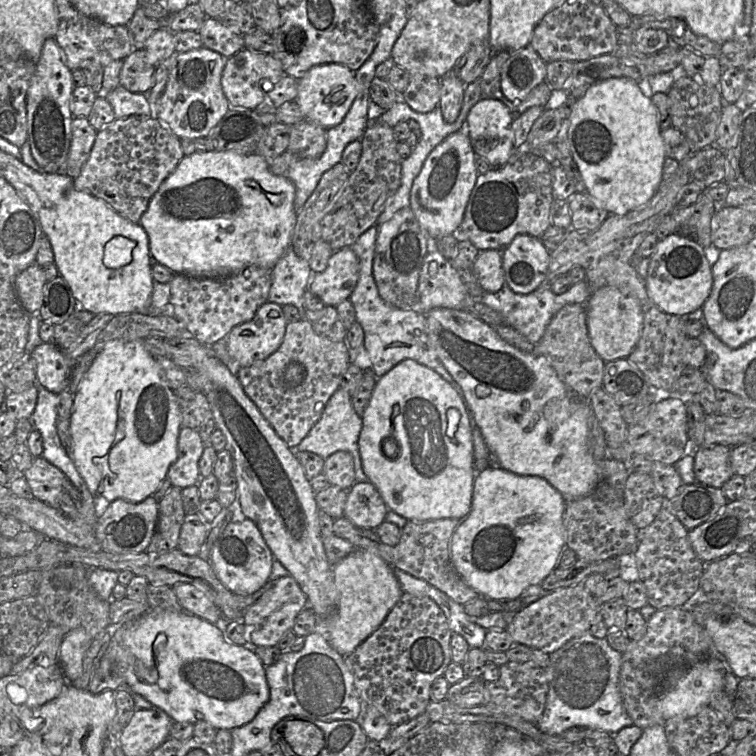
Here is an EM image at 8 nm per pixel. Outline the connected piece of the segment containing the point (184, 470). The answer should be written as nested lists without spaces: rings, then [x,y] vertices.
[[[181,427],[177,447],[177,459],[170,465],[166,478],[181,489],[198,485],[201,478],[198,464],[205,447],[199,431]]]

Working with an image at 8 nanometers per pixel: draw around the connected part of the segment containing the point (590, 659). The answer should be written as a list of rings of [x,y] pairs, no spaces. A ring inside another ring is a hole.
[[[586,631],[549,654],[549,658],[549,665],[545,668],[548,695],[543,714],[536,723],[539,730],[548,735],[561,735],[565,730],[577,726],[603,730],[615,735],[622,728],[633,725],[632,719],[623,706],[619,689],[622,653],[613,649],[606,638],[596,638],[590,631]]]

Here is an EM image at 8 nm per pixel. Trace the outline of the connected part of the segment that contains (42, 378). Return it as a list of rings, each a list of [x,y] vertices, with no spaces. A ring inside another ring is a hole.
[[[41,342],[31,353],[35,361],[36,380],[39,387],[60,394],[67,389],[72,370],[72,360],[54,342]]]

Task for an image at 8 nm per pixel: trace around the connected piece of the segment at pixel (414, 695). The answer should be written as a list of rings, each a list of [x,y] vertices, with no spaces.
[[[403,593],[380,627],[345,657],[361,701],[365,705],[374,706],[392,727],[424,713],[431,701],[433,681],[443,676],[452,662],[451,637],[447,618],[436,602],[429,597]]]

